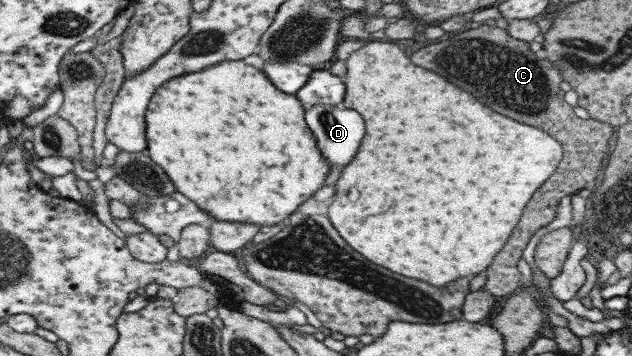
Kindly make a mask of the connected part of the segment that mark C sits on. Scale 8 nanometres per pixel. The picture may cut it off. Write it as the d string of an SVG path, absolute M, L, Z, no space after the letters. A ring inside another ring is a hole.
M486 23L459 32L447 40L424 46L409 57L411 64L443 76L447 82L455 84L463 92L469 92L493 112L499 112L501 116L507 116L515 122L535 126L562 145L563 154L556 170L543 182L543 188L531 196L527 208L523 208L523 216L515 226L515 232L511 232L507 244L495 256L491 268L485 270L487 282L482 288L494 299L505 298L520 289L521 274L515 265L519 262L521 251L530 236L555 217L561 195L573 195L577 190L592 184L601 160L608 155L607 140L613 132L612 126L607 123L581 119L573 113L572 107L563 100L564 92L559 89L560 73L552 62L532 52L527 44L511 38L505 29ZM493 58L503 58L503 66L499 62L495 64Z

